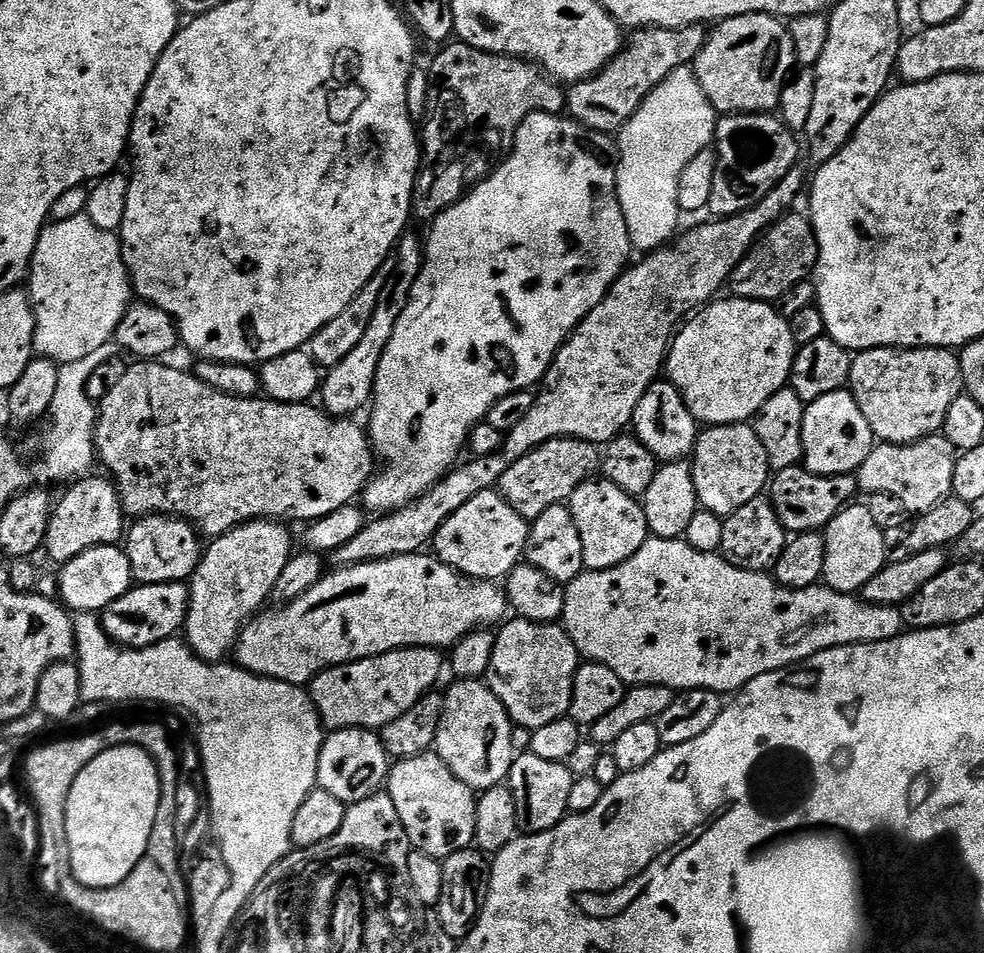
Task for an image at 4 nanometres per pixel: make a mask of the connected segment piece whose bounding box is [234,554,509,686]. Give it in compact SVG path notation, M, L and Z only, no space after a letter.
M432 554L369 560L366 564L349 564L332 571L321 576L310 590L306 590L306 594L277 607L277 612L264 610L249 620L236 639L235 663L256 676L308 686L327 668L381 656L399 648L451 649L463 636L499 625L505 619L504 612L509 611L508 598L499 583L464 576Z

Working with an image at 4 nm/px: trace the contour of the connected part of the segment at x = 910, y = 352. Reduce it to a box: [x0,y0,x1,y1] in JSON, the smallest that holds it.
[848,348,964,444]

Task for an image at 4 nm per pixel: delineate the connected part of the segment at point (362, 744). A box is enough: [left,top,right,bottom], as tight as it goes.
[317,728,390,805]

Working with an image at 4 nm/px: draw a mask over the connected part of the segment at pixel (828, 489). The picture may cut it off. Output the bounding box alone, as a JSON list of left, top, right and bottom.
[766,466,858,533]

